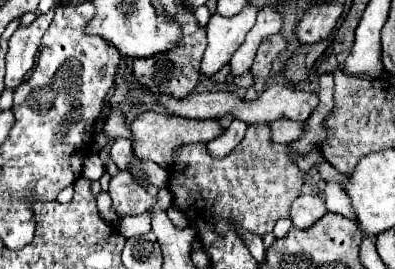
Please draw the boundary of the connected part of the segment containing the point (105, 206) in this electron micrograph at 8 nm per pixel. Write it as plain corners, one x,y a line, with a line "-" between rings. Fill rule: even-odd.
101,192
101,194
97,196
97,206
99,206
99,214
103,216
103,220
105,220
107,224
111,224
111,226
117,226
117,224
119,224
119,222
115,222
115,220
117,220
115,212
111,212
111,198
109,198
107,192

